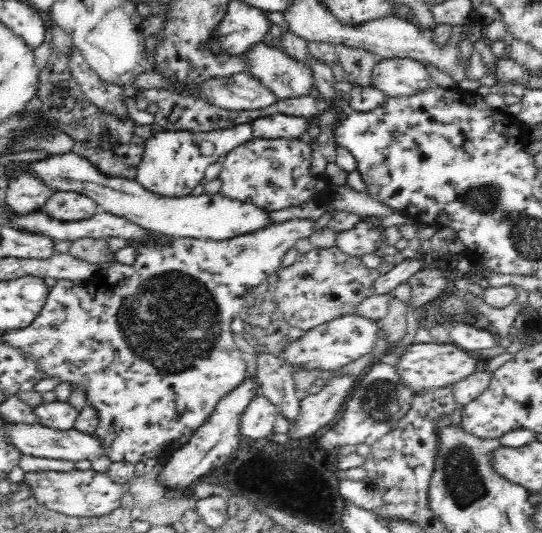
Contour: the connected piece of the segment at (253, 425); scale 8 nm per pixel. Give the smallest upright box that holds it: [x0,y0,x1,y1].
[240,395,278,438]

